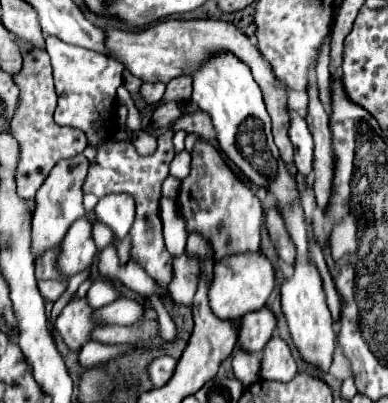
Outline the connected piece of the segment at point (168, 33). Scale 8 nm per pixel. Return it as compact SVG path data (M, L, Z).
M168 19L162 23L150 25L146 29L140 29L140 31L106 27L104 35L106 35L104 45L110 51L108 57L120 61L134 77L138 77L142 81L168 83L174 77L190 75L212 51L218 51L218 49L226 49L226 51L232 51L234 55L238 55L244 63L248 63L254 79L258 81L258 85L264 93L264 101L266 101L268 113L272 117L274 143L280 149L282 161L288 165L294 163L294 149L288 139L288 113L284 109L286 107L286 91L274 87L274 73L272 73L268 61L264 61L260 51L250 43L250 39L242 31L238 31L238 27L234 27L232 23L214 21L214 19L190 19L190 21Z

